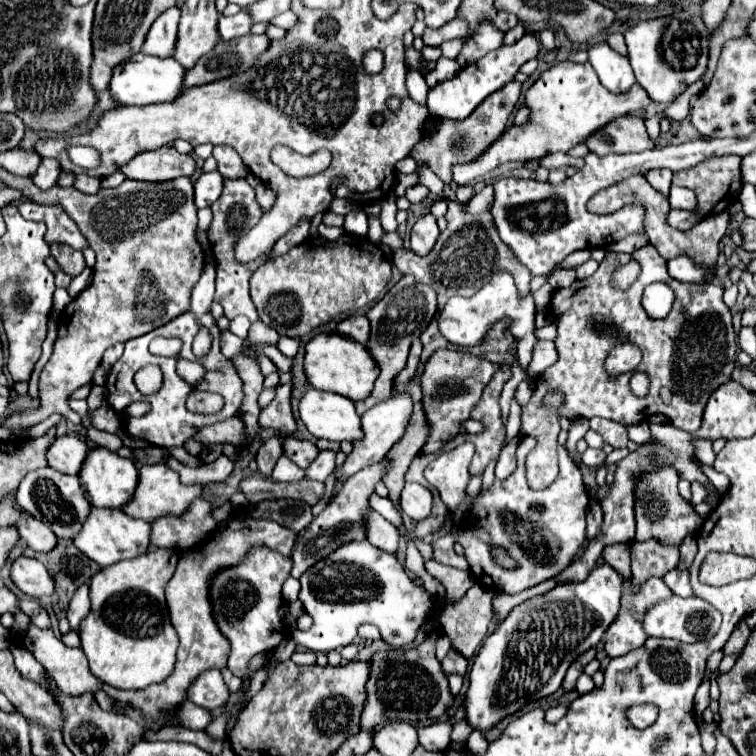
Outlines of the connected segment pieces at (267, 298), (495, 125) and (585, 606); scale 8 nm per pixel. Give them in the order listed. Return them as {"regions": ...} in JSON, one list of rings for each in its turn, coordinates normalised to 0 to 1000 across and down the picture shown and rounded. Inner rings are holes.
{"regions":[[[[455,310],[444,320],[405,317],[402,323],[386,328],[381,336],[365,341],[362,347],[347,349],[331,368],[331,392],[349,429],[360,431],[370,444],[399,447],[413,437],[418,437],[421,431],[434,429],[450,415],[489,405],[513,378],[513,373],[516,373],[516,347],[511,336],[503,331],[503,325],[489,323],[487,315],[476,315],[476,312],[466,315]]],[[[677,106],[672,114],[667,114],[664,119],[659,119],[656,124],[646,127],[646,132],[640,138],[632,140],[630,148],[624,148],[616,159],[608,161],[598,161],[598,159],[582,159],[574,167],[571,180],[561,180],[545,198],[545,209],[553,217],[569,217],[569,222],[587,238],[587,241],[598,241],[598,220],[601,217],[611,217],[611,214],[622,214],[630,206],[635,206],[669,169],[672,153],[677,151],[685,130],[688,130],[688,116],[690,111],[685,106]]],[[[794,746],[788,749],[780,762],[772,770],[765,772],[743,772],[733,780],[701,791],[698,796],[683,802],[672,817],[659,825],[659,831],[638,849],[630,873],[622,886],[622,907],[616,913],[614,923],[614,939],[616,939],[616,955],[624,966],[646,968],[651,966],[664,950],[685,942],[693,931],[730,921],[751,886],[751,881],[778,857],[788,854],[804,828],[812,823],[817,807],[820,807],[820,788],[823,788],[823,765],[820,759],[804,749]]]]}

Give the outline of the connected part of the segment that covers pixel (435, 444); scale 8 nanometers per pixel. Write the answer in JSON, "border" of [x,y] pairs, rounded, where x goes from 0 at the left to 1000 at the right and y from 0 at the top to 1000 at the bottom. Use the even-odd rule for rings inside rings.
{"border":[[[579,463],[571,468],[558,495],[558,519],[561,519],[558,532],[561,532],[561,545],[569,561],[569,577],[558,593],[561,601],[585,595],[585,590],[595,579],[601,579],[608,571],[616,571],[611,566],[611,558],[622,553],[622,545],[627,534],[635,529],[640,511],[648,505],[648,500],[653,497],[659,487],[661,481],[646,479],[640,474],[632,474],[611,463]]]}

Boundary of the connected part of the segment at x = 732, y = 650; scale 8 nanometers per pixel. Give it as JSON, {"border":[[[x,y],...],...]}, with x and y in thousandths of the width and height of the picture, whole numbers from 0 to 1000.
{"border":[[[979,820],[979,823],[974,825],[971,836],[966,839],[960,854],[958,854],[958,865],[974,865],[974,862],[979,862],[979,860],[984,857],[989,841],[992,841],[992,831],[989,831],[989,825],[987,825],[984,820]]]}

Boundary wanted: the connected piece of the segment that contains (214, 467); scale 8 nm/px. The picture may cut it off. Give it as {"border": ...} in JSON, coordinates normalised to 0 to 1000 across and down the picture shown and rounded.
{"border":[[[291,601],[291,603],[288,603],[283,611],[278,611],[278,614],[267,614],[265,619],[243,616],[243,614],[238,614],[233,606],[225,606],[220,614],[238,627],[238,632],[241,632],[243,640],[296,638],[296,635],[307,627],[307,622],[310,622],[307,608],[304,608],[302,603],[296,603],[296,601]]]}

